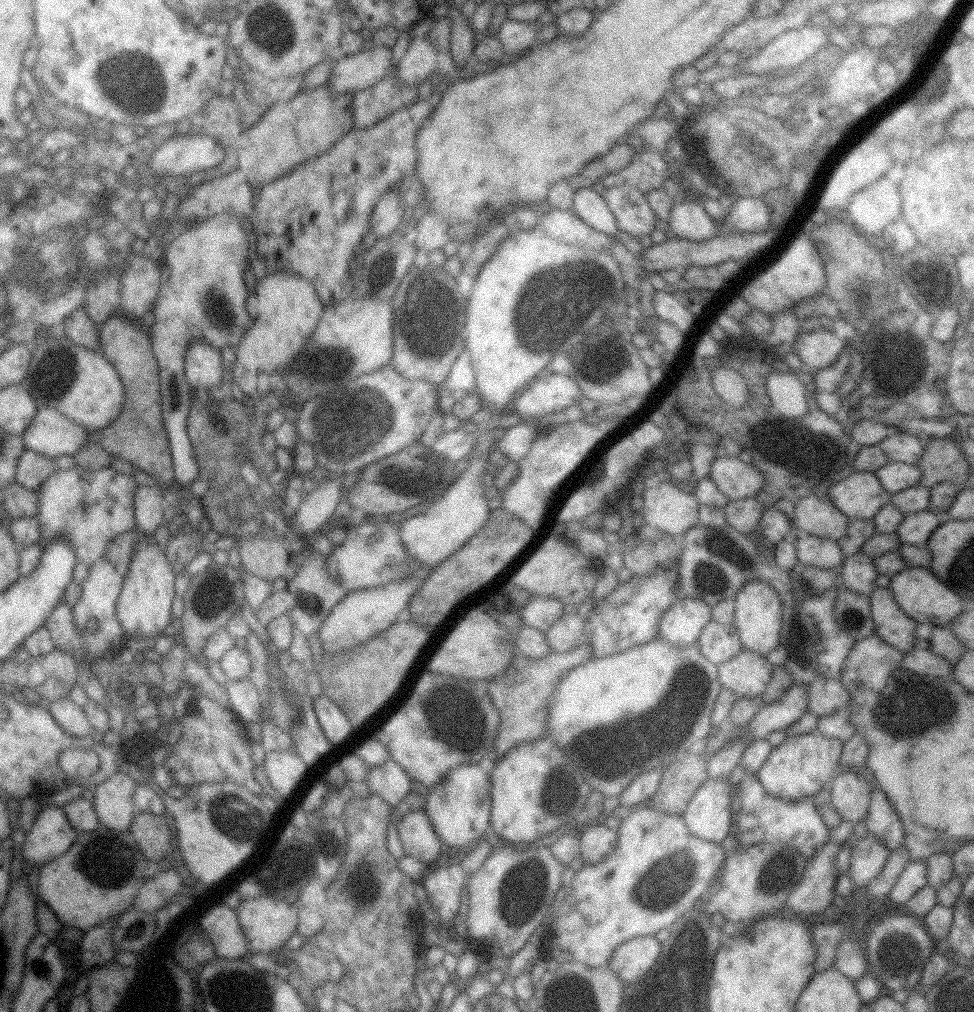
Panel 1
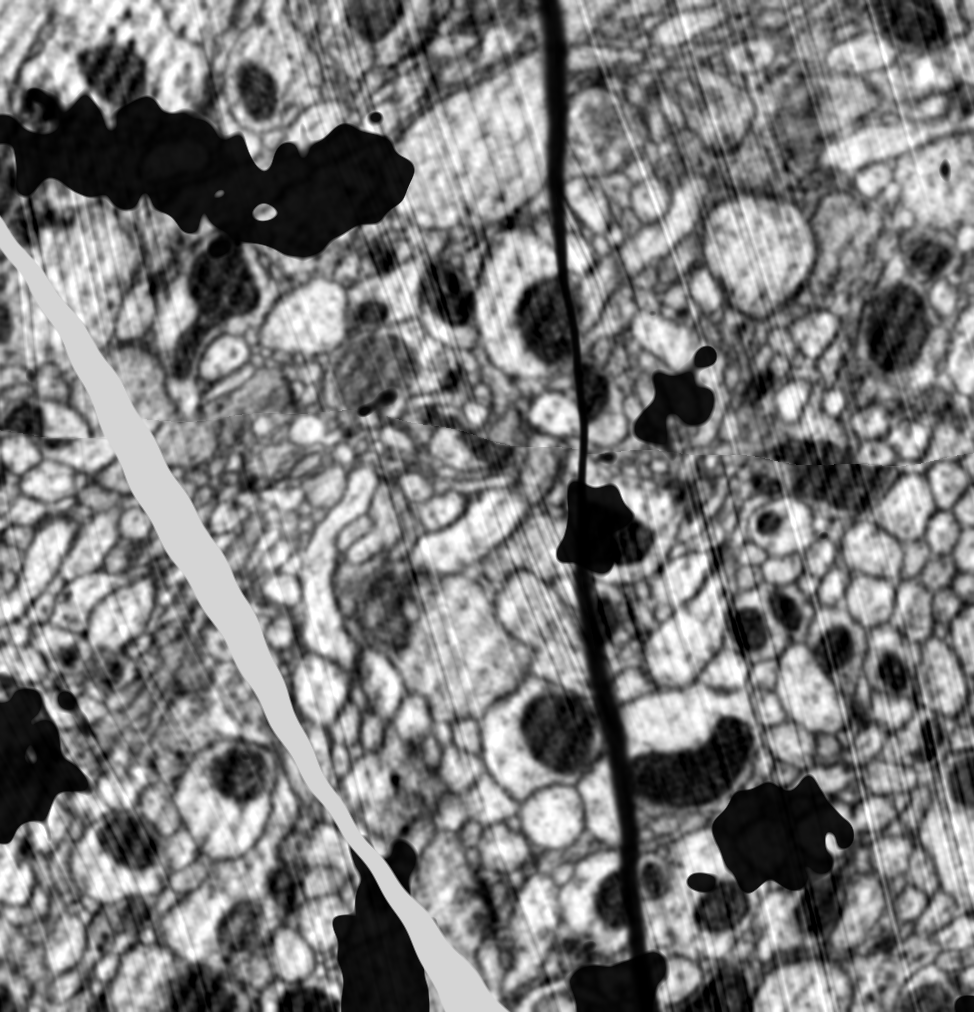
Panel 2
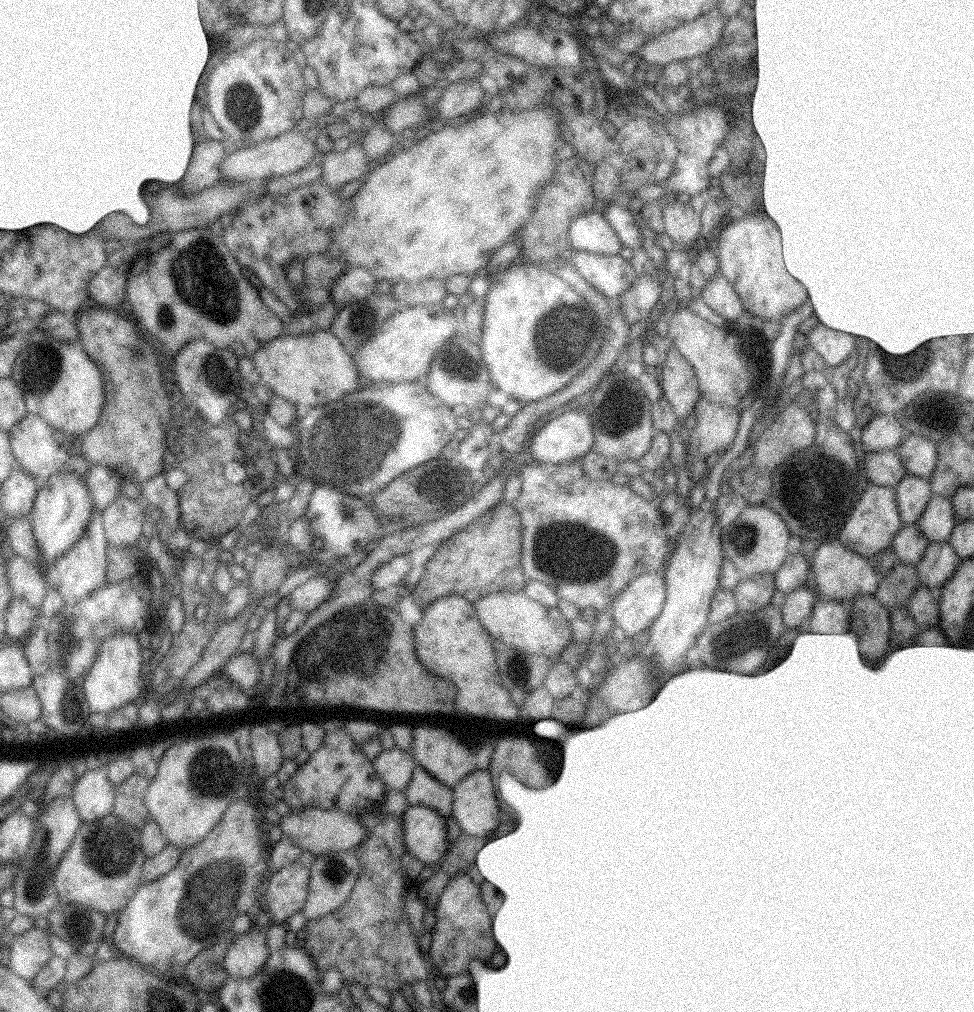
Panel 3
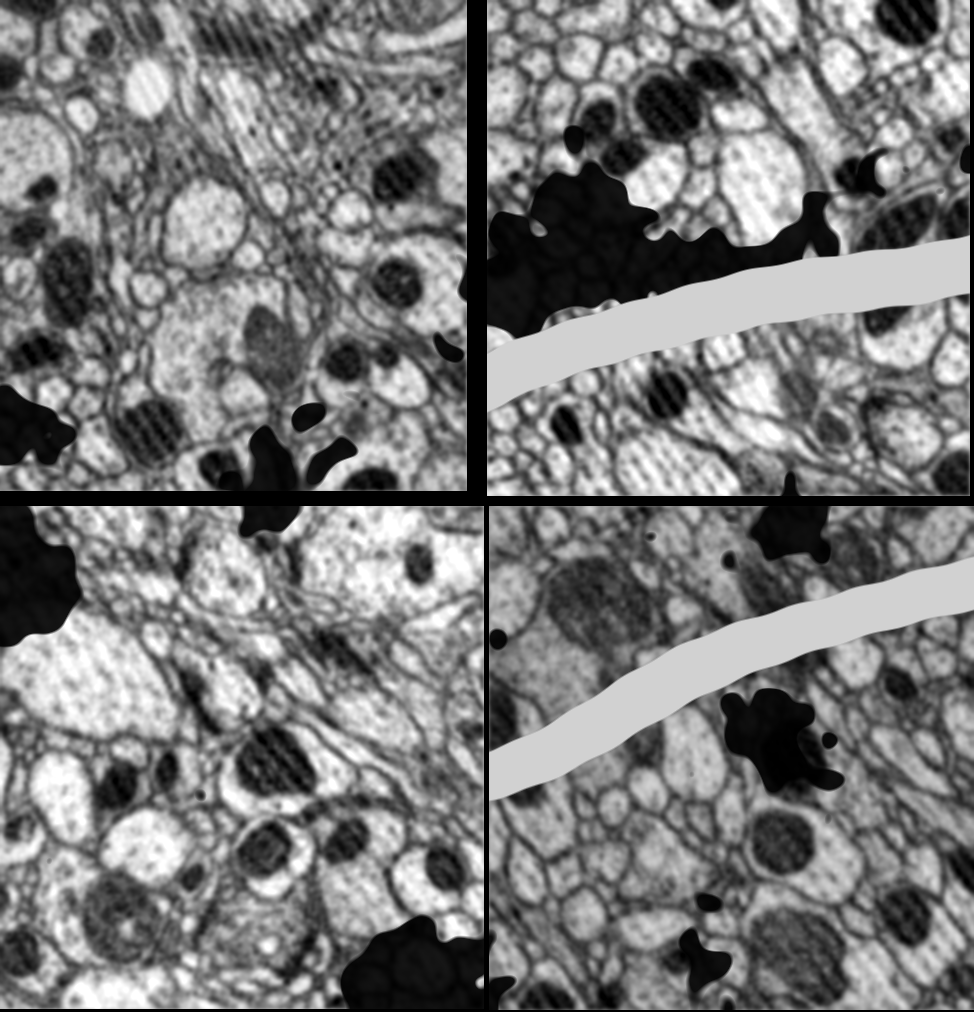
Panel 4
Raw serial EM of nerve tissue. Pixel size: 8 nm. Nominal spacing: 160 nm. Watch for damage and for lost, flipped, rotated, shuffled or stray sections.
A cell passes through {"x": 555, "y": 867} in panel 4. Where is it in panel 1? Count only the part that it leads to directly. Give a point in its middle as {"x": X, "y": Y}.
{"x": 390, "y": 784}

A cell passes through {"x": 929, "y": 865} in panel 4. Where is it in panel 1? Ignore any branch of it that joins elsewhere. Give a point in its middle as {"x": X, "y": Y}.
{"x": 114, "y": 807}

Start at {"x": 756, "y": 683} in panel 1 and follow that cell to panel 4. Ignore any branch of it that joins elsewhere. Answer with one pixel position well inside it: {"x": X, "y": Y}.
{"x": 632, "y": 373}

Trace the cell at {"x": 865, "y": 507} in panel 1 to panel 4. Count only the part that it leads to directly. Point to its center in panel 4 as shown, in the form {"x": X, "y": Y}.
{"x": 96, "y": 447}

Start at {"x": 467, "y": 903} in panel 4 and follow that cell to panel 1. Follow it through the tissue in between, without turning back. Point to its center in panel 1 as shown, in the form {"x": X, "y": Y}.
{"x": 14, "y": 408}

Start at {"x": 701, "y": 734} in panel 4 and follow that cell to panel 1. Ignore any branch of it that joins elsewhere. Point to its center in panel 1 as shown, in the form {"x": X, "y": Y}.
{"x": 289, "y": 775}

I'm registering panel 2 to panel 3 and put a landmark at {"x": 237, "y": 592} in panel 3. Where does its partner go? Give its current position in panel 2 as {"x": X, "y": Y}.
{"x": 292, "y": 522}

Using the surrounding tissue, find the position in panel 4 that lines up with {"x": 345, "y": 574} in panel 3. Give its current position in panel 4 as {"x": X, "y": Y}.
{"x": 602, "y": 533}

